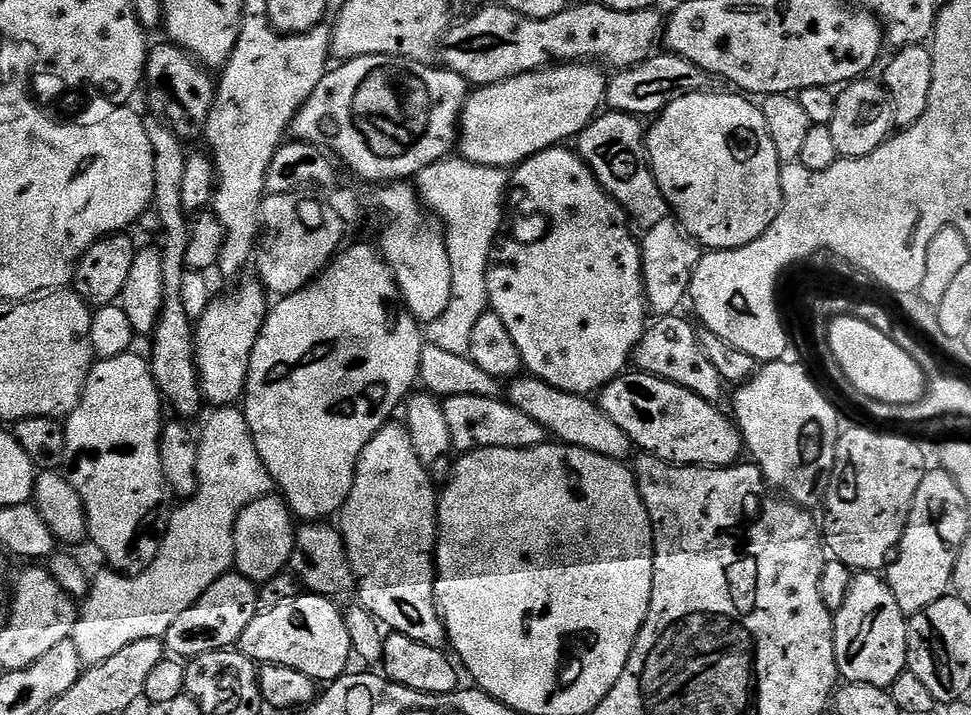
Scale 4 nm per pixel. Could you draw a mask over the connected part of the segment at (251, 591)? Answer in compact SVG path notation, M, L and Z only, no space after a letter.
M230 571L218 578L214 586L210 586L210 590L206 590L206 594L202 594L194 606L190 606L190 610L182 610L174 626L170 626L168 633L162 637L165 649L176 658L191 658L235 649L246 626L254 622L260 607L257 585L238 571Z

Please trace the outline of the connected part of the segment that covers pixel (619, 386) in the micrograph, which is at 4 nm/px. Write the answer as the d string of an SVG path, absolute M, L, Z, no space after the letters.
M628 370L616 376L600 389L598 403L617 426L626 430L641 453L657 456L667 464L726 468L737 463L746 448L735 419L727 411L719 412L713 401L649 372Z

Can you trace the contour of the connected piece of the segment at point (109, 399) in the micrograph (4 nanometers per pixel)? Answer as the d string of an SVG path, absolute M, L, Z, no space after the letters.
M129 350L114 358L97 359L86 378L82 398L66 418L66 454L63 467L78 490L88 519L88 540L96 543L109 569L122 576L137 576L154 562L168 529L170 489L162 474L160 431L166 423L165 405L152 373L151 363Z

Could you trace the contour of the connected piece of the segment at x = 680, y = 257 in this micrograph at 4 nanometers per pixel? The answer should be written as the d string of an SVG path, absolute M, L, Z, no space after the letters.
M669 218L658 222L658 226L647 229L639 241L642 258L642 274L644 275L644 296L648 300L648 311L653 317L670 316L681 311L680 303L685 303L692 287L692 270L698 266L702 255L701 245L697 244L675 219Z

